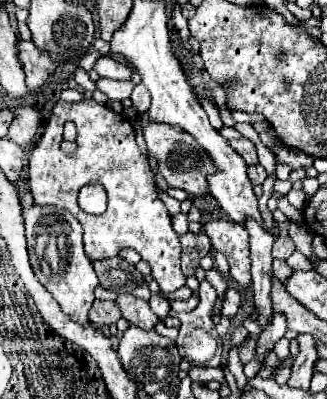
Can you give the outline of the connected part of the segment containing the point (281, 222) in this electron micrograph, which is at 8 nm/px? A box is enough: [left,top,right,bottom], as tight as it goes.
[272,209,296,258]

